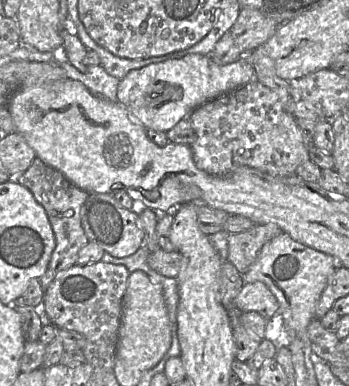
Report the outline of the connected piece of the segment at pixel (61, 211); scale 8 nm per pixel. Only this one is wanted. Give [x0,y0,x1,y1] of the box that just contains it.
[17,157,90,296]

